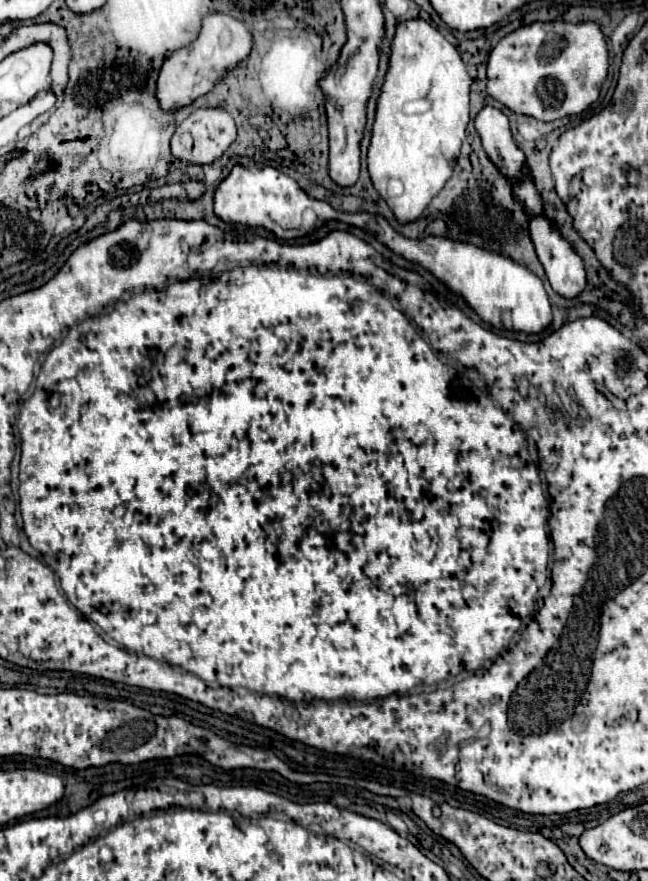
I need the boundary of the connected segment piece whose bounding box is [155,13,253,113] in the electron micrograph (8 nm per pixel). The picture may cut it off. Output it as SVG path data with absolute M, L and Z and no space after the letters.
M223 13L205 15L199 37L189 47L171 53L161 65L155 89L159 107L165 113L173 113L185 105L191 105L195 99L207 95L219 81L225 79L229 69L237 67L241 61L249 57L251 49L253 49L253 35L243 21L231 19L231 15Z

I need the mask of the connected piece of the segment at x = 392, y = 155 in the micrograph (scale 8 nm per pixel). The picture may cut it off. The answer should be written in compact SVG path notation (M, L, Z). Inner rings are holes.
M407 19L395 27L367 169L373 187L401 225L415 221L453 173L469 123L469 85L471 77L459 51L425 19Z

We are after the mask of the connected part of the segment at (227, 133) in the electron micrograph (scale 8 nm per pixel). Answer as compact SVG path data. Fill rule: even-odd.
M197 109L187 117L175 131L171 139L171 153L189 165L211 165L217 161L229 145L237 139L237 129L233 117L223 109Z

